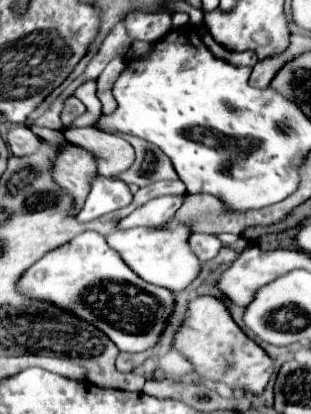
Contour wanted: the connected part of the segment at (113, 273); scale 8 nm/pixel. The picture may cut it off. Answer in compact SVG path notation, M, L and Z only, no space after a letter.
M83 232L77 238L73 238L69 244L47 252L43 256L43 260L33 264L21 276L19 288L27 296L53 302L59 308L69 310L71 314L75 314L87 322L93 322L99 330L103 330L117 344L119 350L125 350L125 352L143 352L143 350L155 346L175 310L175 294L173 292L169 292L167 288L159 288L149 282L143 282L143 278L139 278L125 264L125 260L119 256L119 252L109 248L105 238L95 232Z

